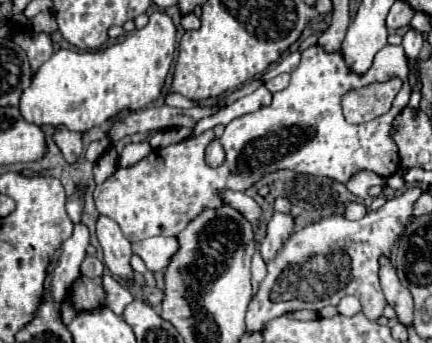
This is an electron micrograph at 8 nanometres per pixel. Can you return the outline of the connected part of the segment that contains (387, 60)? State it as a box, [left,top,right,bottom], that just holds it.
[96,45,410,243]

